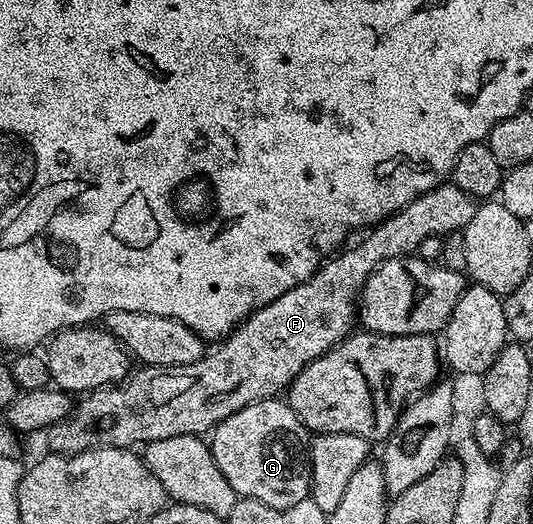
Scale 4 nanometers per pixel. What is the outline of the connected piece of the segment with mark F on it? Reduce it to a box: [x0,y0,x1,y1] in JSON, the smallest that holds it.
[47,183,477,457]

